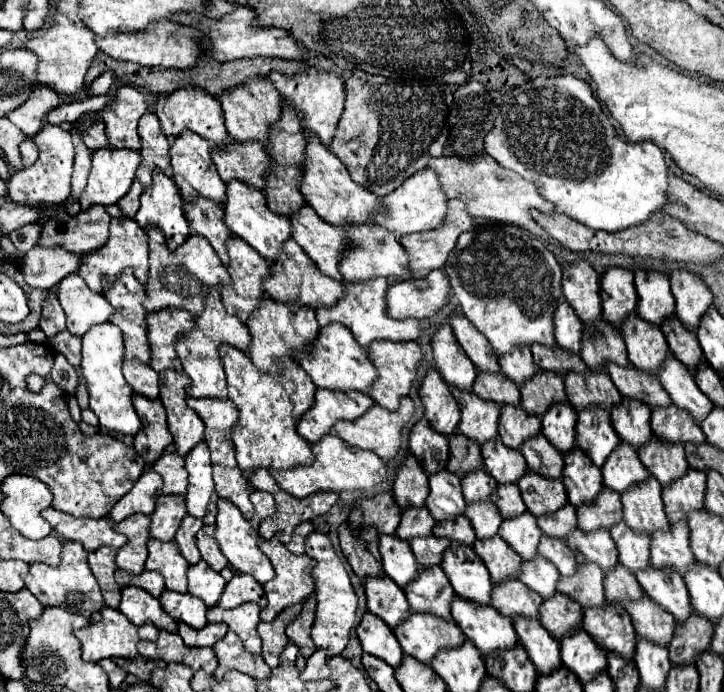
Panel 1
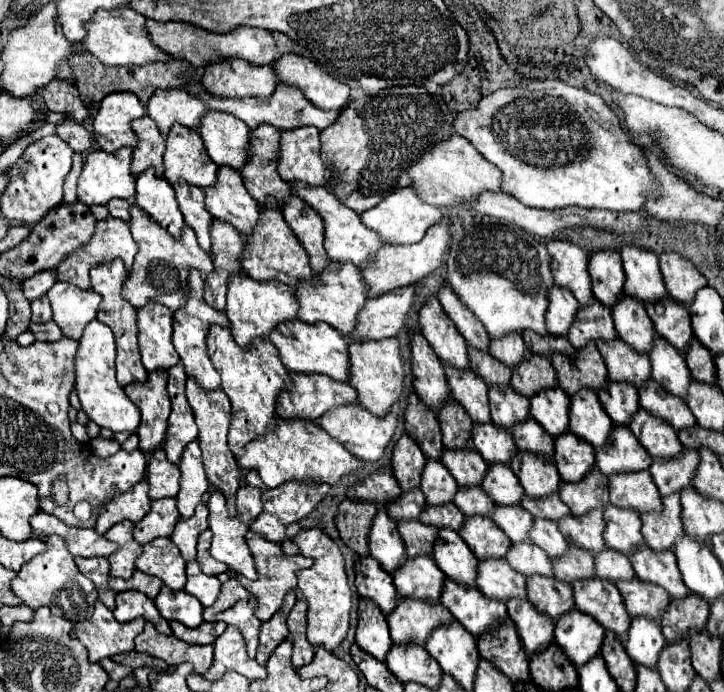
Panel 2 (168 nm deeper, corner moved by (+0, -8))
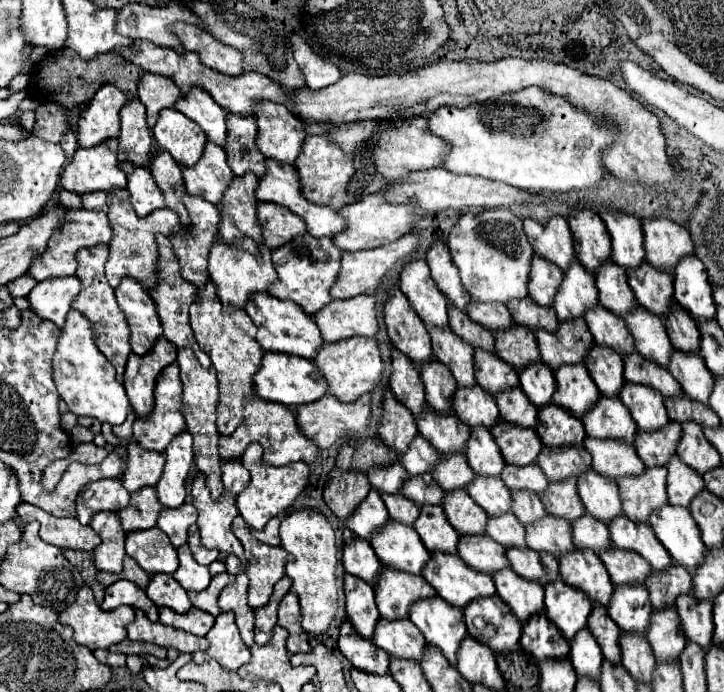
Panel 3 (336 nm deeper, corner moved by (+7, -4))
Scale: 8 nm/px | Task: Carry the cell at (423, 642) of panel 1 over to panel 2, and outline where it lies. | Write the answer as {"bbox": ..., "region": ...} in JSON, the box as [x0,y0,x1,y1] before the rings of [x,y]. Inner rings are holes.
{"bbox":[387,598,455,646],"region":[[[399,598],[395,612],[387,616],[391,638],[399,646],[405,646],[405,644],[425,646],[427,638],[431,636],[435,628],[447,626],[453,620],[455,618],[443,604],[433,606],[433,604],[411,600],[411,598],[407,600]]]}

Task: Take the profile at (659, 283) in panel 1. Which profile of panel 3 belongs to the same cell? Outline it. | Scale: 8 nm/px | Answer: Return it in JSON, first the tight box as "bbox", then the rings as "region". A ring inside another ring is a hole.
{"bbox":[600,212,644,268],"region":[[[600,212],[610,238],[612,258],[622,268],[636,268],[644,262],[644,232],[642,222],[628,212]]]}

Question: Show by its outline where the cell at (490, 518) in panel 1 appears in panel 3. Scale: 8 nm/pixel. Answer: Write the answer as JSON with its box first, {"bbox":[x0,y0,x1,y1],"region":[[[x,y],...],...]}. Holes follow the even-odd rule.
{"bbox":[432,456,474,490],"region":[[[440,456],[440,464],[432,470],[432,476],[444,490],[466,488],[466,484],[474,478],[472,468],[468,468],[466,456]]]}

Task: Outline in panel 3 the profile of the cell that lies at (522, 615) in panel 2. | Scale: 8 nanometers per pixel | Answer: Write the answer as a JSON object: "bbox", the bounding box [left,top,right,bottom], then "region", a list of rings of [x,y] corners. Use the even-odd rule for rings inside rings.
{"bbox":[492,568,544,622],"region":[[[506,568],[504,572],[498,572],[496,576],[492,576],[492,580],[496,584],[496,592],[512,608],[512,612],[518,616],[520,622],[544,610],[544,586],[542,584],[520,580],[516,572],[512,572],[510,568]]]}

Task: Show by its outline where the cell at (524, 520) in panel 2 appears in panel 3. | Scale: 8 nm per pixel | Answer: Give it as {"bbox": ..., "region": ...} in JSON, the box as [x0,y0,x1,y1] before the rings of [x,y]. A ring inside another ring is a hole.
{"bbox":[468,476,512,516],"region":[[[476,476],[476,480],[472,480],[472,484],[468,484],[468,494],[490,516],[510,512],[510,504],[512,504],[510,492],[508,492],[508,488],[504,488],[504,482],[500,478]]]}

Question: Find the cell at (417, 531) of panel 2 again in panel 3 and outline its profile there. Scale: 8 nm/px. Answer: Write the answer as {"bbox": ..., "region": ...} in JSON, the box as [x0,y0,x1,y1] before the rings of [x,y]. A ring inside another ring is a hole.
{"bbox":[382,496,420,526],"region":[[[382,496],[388,512],[390,512],[390,518],[392,520],[398,520],[398,522],[404,522],[408,526],[414,524],[416,516],[420,514],[418,506],[412,504],[412,500],[408,500],[406,496]]]}

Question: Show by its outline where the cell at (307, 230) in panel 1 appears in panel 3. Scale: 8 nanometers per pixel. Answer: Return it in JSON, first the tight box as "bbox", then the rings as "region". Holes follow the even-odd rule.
{"bbox":[258,202,306,248],"region":[[[258,202],[258,220],[262,226],[264,244],[268,248],[278,248],[290,242],[294,236],[306,232],[304,220],[280,204]]]}

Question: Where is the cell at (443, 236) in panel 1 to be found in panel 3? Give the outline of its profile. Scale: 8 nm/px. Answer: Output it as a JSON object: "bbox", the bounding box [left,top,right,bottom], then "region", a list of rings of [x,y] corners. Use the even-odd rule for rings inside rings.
{"bbox":[332,234,418,298],"region":[[[404,234],[400,240],[394,240],[392,244],[384,244],[380,248],[372,250],[358,250],[358,252],[342,252],[340,258],[340,276],[336,278],[336,284],[332,288],[332,298],[354,298],[360,294],[374,294],[378,284],[386,274],[392,274],[392,268],[396,262],[404,262],[410,252],[416,250],[418,236],[416,234]]]}

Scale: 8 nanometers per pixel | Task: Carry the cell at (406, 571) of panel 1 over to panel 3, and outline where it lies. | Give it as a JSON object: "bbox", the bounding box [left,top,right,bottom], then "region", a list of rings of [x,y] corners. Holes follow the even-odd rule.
{"bbox":[344,488,388,540],"region":[[[372,488],[368,496],[358,504],[358,510],[352,512],[352,516],[344,522],[356,536],[370,540],[372,532],[376,532],[384,522],[388,520],[388,510],[384,508],[384,502],[380,494]]]}

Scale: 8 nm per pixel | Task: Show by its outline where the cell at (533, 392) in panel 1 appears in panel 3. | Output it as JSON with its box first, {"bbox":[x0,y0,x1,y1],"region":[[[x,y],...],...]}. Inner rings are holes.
{"bbox":[496,324,540,370],"region":[[[516,324],[508,328],[508,332],[496,332],[496,354],[516,370],[540,360],[534,332],[528,332],[528,328],[516,328]]]}

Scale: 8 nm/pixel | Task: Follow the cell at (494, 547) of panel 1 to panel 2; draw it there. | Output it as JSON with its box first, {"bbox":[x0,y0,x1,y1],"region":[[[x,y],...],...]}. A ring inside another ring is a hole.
{"bbox":[461,518,511,560],"region":[[[465,518],[461,538],[467,542],[467,546],[479,560],[505,558],[511,548],[511,540],[507,540],[507,536],[495,526],[491,518]]]}

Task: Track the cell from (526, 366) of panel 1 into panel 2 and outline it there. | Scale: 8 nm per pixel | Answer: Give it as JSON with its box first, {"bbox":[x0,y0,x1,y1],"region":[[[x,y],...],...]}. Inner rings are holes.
{"bbox":[489,334,527,368],"region":[[[509,334],[501,340],[491,340],[489,344],[489,354],[495,356],[495,360],[503,362],[509,368],[515,368],[519,362],[525,360],[527,348],[523,344],[523,338],[517,334]]]}

